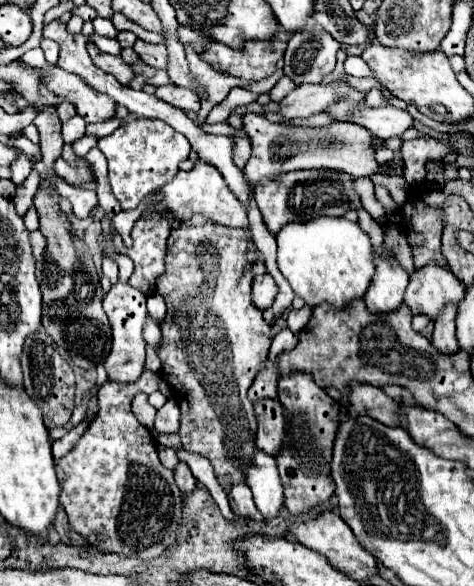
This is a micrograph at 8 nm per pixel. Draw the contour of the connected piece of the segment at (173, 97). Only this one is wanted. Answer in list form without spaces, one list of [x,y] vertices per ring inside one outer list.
[[[165,84],[159,86],[155,94],[159,94],[161,100],[167,100],[167,104],[171,102],[177,108],[199,112],[199,96],[195,92],[189,92],[189,88],[177,88],[175,84]]]

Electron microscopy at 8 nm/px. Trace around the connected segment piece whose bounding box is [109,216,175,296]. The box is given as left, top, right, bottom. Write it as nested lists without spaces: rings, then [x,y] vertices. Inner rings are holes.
[[[143,216],[135,222],[133,230],[131,230],[131,238],[133,238],[133,246],[127,248],[121,240],[121,236],[115,232],[115,228],[111,228],[111,248],[117,252],[117,254],[125,254],[129,256],[133,262],[135,262],[135,272],[133,276],[129,278],[129,284],[133,288],[139,288],[143,294],[153,294],[155,292],[155,282],[157,278],[165,272],[165,252],[167,252],[167,238],[173,230],[173,222],[175,218],[173,216]]]

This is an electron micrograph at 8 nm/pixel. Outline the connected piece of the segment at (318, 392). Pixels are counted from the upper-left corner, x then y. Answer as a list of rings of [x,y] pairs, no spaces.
[[[285,376],[277,384],[277,398],[283,406],[287,424],[285,440],[277,452],[277,468],[285,488],[285,508],[291,514],[301,514],[325,502],[335,492],[333,478],[329,478],[329,460],[333,456],[333,440],[337,424],[341,424],[341,404],[325,394],[313,376]]]

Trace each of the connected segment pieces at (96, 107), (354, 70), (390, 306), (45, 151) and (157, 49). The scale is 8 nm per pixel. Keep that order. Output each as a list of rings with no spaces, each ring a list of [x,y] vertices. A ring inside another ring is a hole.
[[[51,66],[51,70],[43,76],[43,82],[47,88],[57,94],[59,98],[67,98],[75,104],[77,114],[87,122],[105,122],[115,116],[117,102],[105,94],[99,94],[97,90],[89,88],[79,76],[73,76],[59,66]]]
[[[347,56],[344,61],[344,70],[354,77],[375,78],[373,71],[367,66],[360,56]]]
[[[385,246],[373,248],[373,264],[375,274],[369,284],[369,292],[365,292],[363,300],[371,312],[391,312],[397,310],[403,302],[405,288],[409,284],[409,274],[397,262],[391,250]]]
[[[49,104],[45,106],[37,118],[33,120],[33,124],[37,126],[39,134],[41,134],[41,154],[43,154],[43,162],[47,164],[47,168],[53,168],[53,162],[61,156],[61,148],[63,148],[63,138],[61,138],[61,120],[57,116],[57,106]]]
[[[137,40],[133,44],[133,50],[139,54],[139,60],[153,68],[167,68],[167,48],[165,44],[149,44],[143,40]]]

